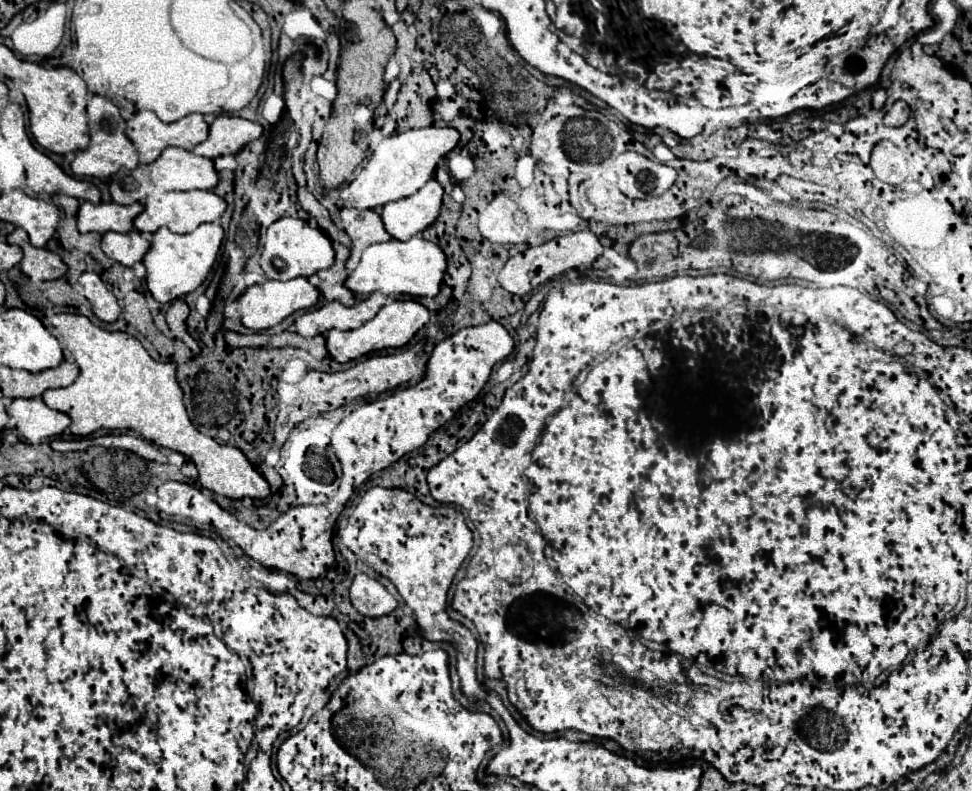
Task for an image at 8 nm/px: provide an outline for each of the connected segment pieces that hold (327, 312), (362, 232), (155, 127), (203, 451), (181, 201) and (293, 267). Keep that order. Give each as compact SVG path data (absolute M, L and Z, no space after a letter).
M370 295L352 307L346 307L338 301L328 301L320 309L314 307L298 313L294 319L294 327L302 337L314 337L330 329L356 329L378 313L378 309L384 305L384 299L386 295Z
M346 207L342 209L342 227L344 231L350 235L352 245L350 245L350 257L346 261L346 269L352 271L358 261L362 251L378 241L390 241L392 237L388 235L388 231L382 225L382 219L376 211L368 209L368 211L358 211L354 207Z
M138 111L132 119L128 119L126 135L134 141L138 153L140 153L140 163L152 163L158 159L164 147L182 147L182 149L192 149L194 145L202 143L208 137L208 123L204 121L202 113L190 113L174 123L164 123L160 121L152 111Z
M56 313L47 316L45 323L41 320L40 323L54 337L54 332L60 333L80 367L80 375L72 385L48 389L42 395L50 409L58 409L72 419L72 425L68 427L72 435L86 437L96 429L132 429L158 447L184 453L196 465L200 485L214 493L232 499L260 499L270 495L268 481L238 447L218 443L216 439L194 429L182 403L184 393L176 377L176 363L154 361L136 337L122 331L100 329L84 315Z
M170 191L170 193L152 193L144 201L144 211L134 219L134 227L140 233L154 233L158 227L168 227L174 233L190 233L202 223L220 221L220 215L226 211L226 201L214 191Z
M280 217L274 221L264 237L262 237L262 255L260 267L268 279L294 279L294 277L310 277L320 269L326 269L334 263L334 249L330 237L316 227L310 227L300 217Z

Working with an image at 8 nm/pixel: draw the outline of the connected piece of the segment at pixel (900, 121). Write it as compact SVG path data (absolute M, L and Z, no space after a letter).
M896 101L890 105L890 109L886 111L884 115L884 125L888 127L898 127L898 125L904 125L910 117L910 109L904 101Z

